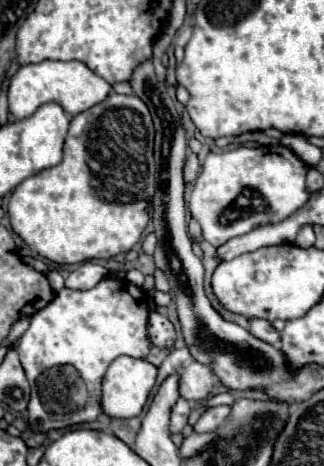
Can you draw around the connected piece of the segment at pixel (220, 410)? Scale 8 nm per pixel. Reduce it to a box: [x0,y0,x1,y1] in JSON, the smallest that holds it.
[193,406,231,432]

